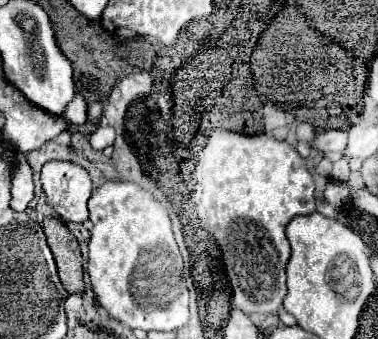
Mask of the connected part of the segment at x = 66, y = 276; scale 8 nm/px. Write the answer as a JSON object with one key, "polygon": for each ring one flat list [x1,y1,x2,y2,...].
{"polygon":[[44,218,42,222,50,250,54,254,58,276,68,294,82,294,84,292,84,278,82,278,82,254,78,240,66,228,66,224,58,218]]}

